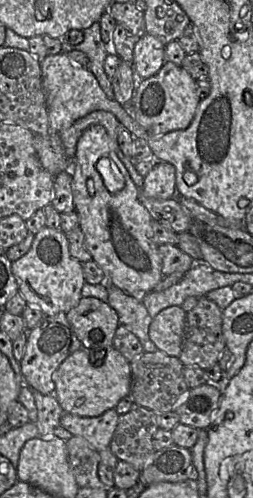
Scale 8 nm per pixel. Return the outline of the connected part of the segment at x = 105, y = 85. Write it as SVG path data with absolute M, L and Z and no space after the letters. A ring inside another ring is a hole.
M96 22L88 29L83 30L84 40L77 45L70 45L66 41L62 43L62 53L82 51L89 59L87 69L96 77L100 87L110 100L114 99L111 78L104 71L104 62L111 52L111 46L104 44L101 38L100 23Z

